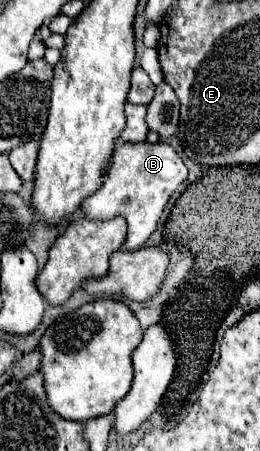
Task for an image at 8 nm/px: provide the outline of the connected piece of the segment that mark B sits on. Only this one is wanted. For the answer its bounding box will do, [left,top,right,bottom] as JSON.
[79,142,187,250]

